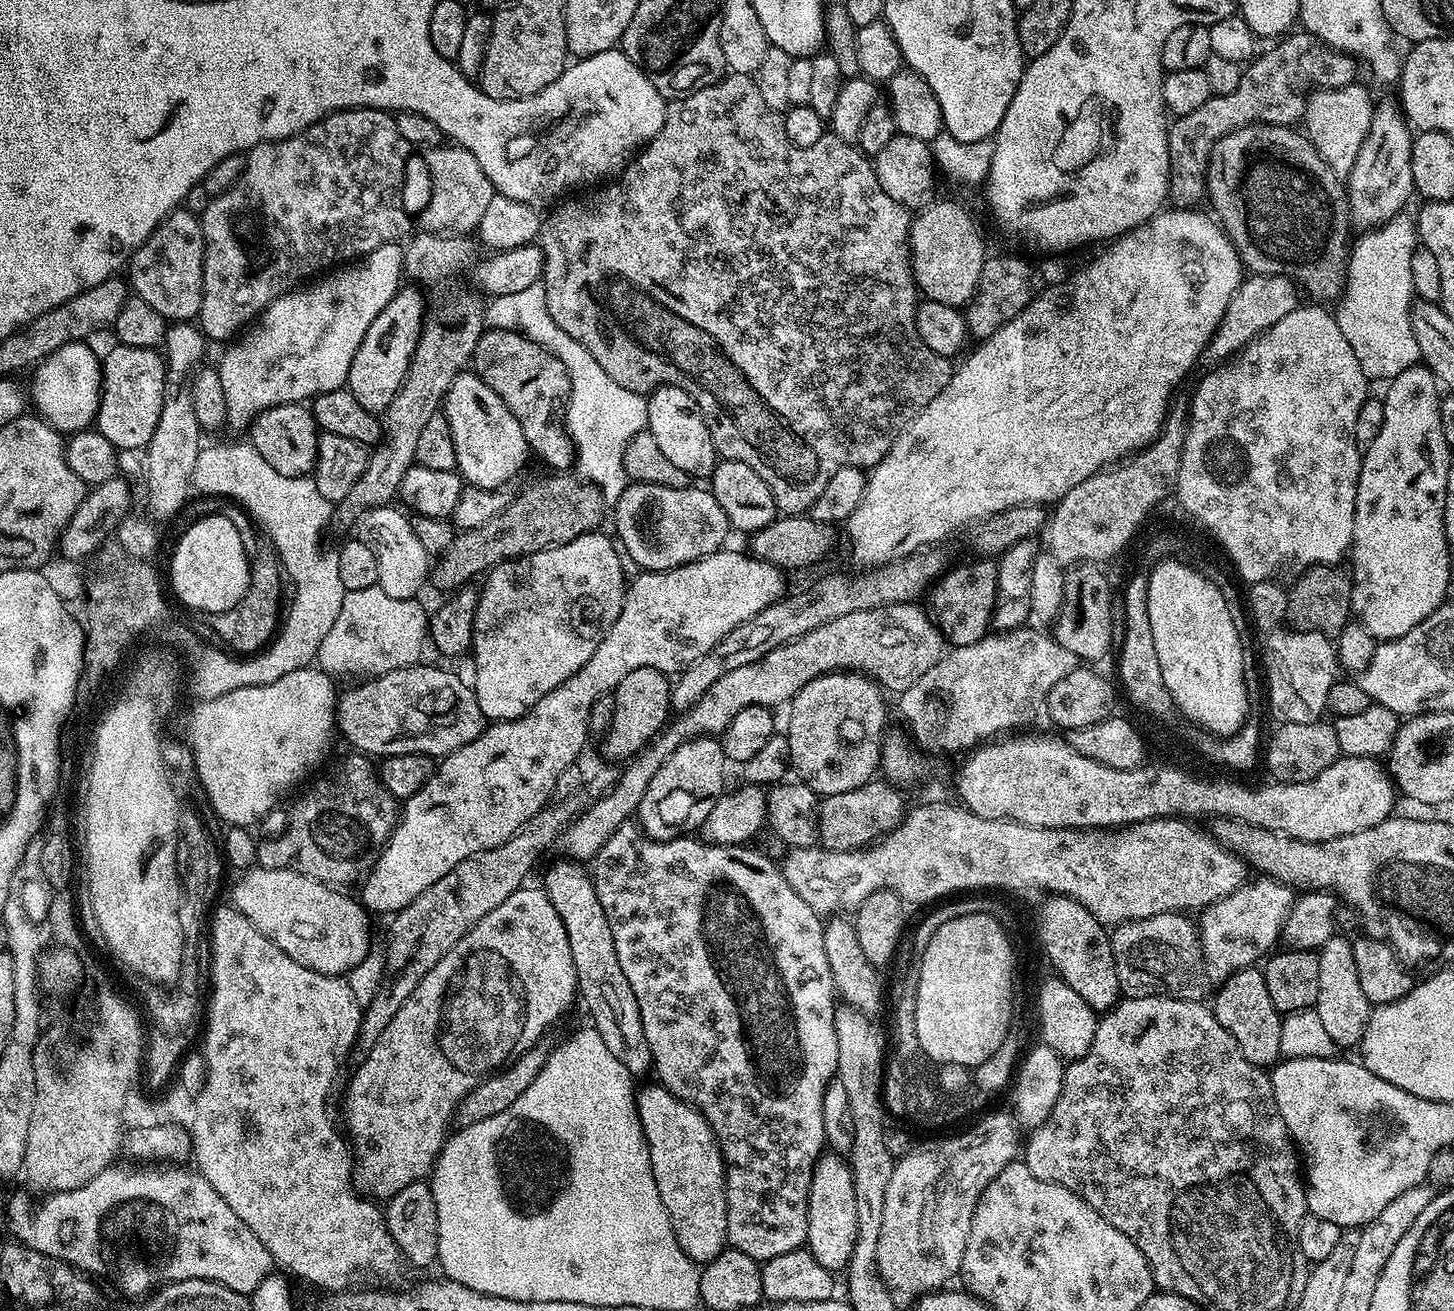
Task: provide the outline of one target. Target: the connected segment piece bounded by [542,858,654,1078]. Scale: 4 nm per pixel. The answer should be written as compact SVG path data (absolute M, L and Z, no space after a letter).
M560 858L557 864L549 866L542 887L566 926L568 945L576 966L578 988L583 999L585 996L592 1000L596 1031L602 1034L612 1053L624 1063L633 1077L640 1078L643 1072L651 1073L654 1068L652 1046L646 1036L642 1006L626 970L622 968L622 962L618 960L608 912L602 910L595 879L590 875L589 869L587 872L584 868L587 867L583 863L571 858Z

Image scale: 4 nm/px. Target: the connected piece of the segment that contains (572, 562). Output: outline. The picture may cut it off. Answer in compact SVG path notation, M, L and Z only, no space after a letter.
M600 530L587 532L565 544L505 560L487 573L488 581L484 589L479 589L476 601L472 652L476 654L474 687L478 706L482 706L482 714L489 721L517 720L527 714L538 698L550 694L550 690L590 662L602 638L614 626L624 606L625 561L617 541L602 533Z

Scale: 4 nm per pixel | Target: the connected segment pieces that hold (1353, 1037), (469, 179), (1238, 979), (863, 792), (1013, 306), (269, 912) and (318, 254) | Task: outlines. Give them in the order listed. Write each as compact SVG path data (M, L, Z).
M1333 934L1318 950L1318 998L1314 1011L1322 1018L1322 1026L1326 1034L1341 1049L1359 1045L1364 1036L1364 1028L1368 1025L1370 1005L1366 994L1362 994L1362 986L1358 986L1358 970L1354 967L1352 940L1344 934Z
M451 142L441 143L427 149L424 164L428 167L428 176L432 179L432 193L420 212L420 228L426 232L441 234L472 234L482 222L482 214L490 207L490 202L498 195L492 187L486 170L478 164L478 158L470 150Z
M1256 966L1243 968L1235 972L1233 976L1229 976L1217 988L1220 989L1216 992L1216 1001L1211 1001L1210 1007L1218 1018L1222 1030L1226 1030L1230 1034L1230 1038L1234 1038L1234 1042L1238 1042L1238 1050L1242 1050L1242 1058L1246 1058L1246 1062L1250 1062L1258 1068L1267 1069L1269 1066L1275 1065L1281 1059L1282 1026L1280 1022L1282 1016L1277 1012L1274 1002L1270 1002L1263 971Z
M873 778L859 788L825 797L821 801L821 829L837 851L869 847L893 831L906 815L906 807L893 783Z
M992 256L985 259L976 292L963 309L968 335L979 342L990 338L1010 318L1014 318L1042 290L1040 272L1020 256Z
M253 866L243 873L244 876L232 888L231 907L237 908L278 950L290 954L294 962L315 972L347 974L358 962L370 954L372 944L372 924L370 913L355 895L347 896L347 891L331 884L324 884L295 872L289 868L262 868Z
M350 108L343 112L334 112L331 116L324 117L317 124L311 124L309 128L298 134L287 136L284 140L270 140L266 144L248 149L244 156L244 169L240 177L236 179L236 183L220 195L211 197L204 215L199 217L200 229L204 235L204 265L202 266L202 306L198 317L198 327L205 337L209 341L231 341L245 325L255 321L268 305L274 303L285 292L293 291L301 282L333 266L340 266L345 262L355 261L359 257L369 256L371 252L378 250L378 246L403 241L409 235L408 212L404 209L404 171L408 168L408 152L410 152L410 146L406 138L398 134L395 119L387 111L378 108Z

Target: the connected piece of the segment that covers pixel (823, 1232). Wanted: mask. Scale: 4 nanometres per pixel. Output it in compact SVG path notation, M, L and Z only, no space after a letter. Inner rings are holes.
M821 1155L812 1172L810 1194L808 1195L808 1242L807 1251L812 1253L822 1266L829 1270L847 1269L850 1254L854 1254L854 1244L858 1234L858 1209L854 1206L854 1178L852 1165L843 1155Z

